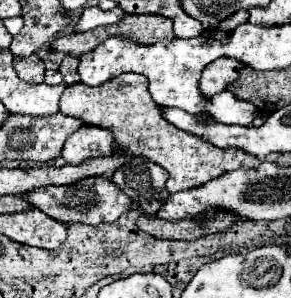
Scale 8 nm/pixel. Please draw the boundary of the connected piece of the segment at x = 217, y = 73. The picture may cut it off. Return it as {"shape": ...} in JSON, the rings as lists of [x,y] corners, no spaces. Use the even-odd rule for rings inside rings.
{"shape":[[[220,58],[208,64],[200,78],[202,94],[214,96],[218,92],[224,92],[226,86],[238,78],[240,70],[242,70],[242,62],[236,62],[234,58]]]}

